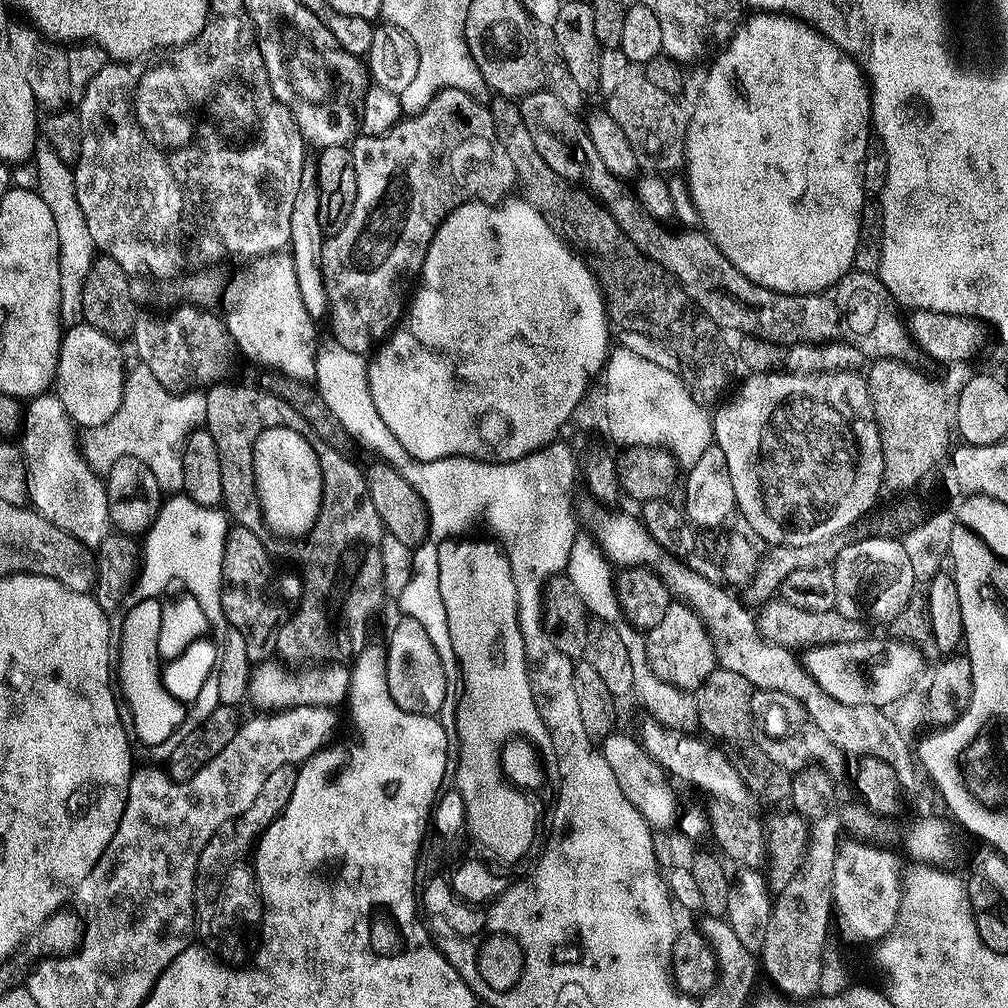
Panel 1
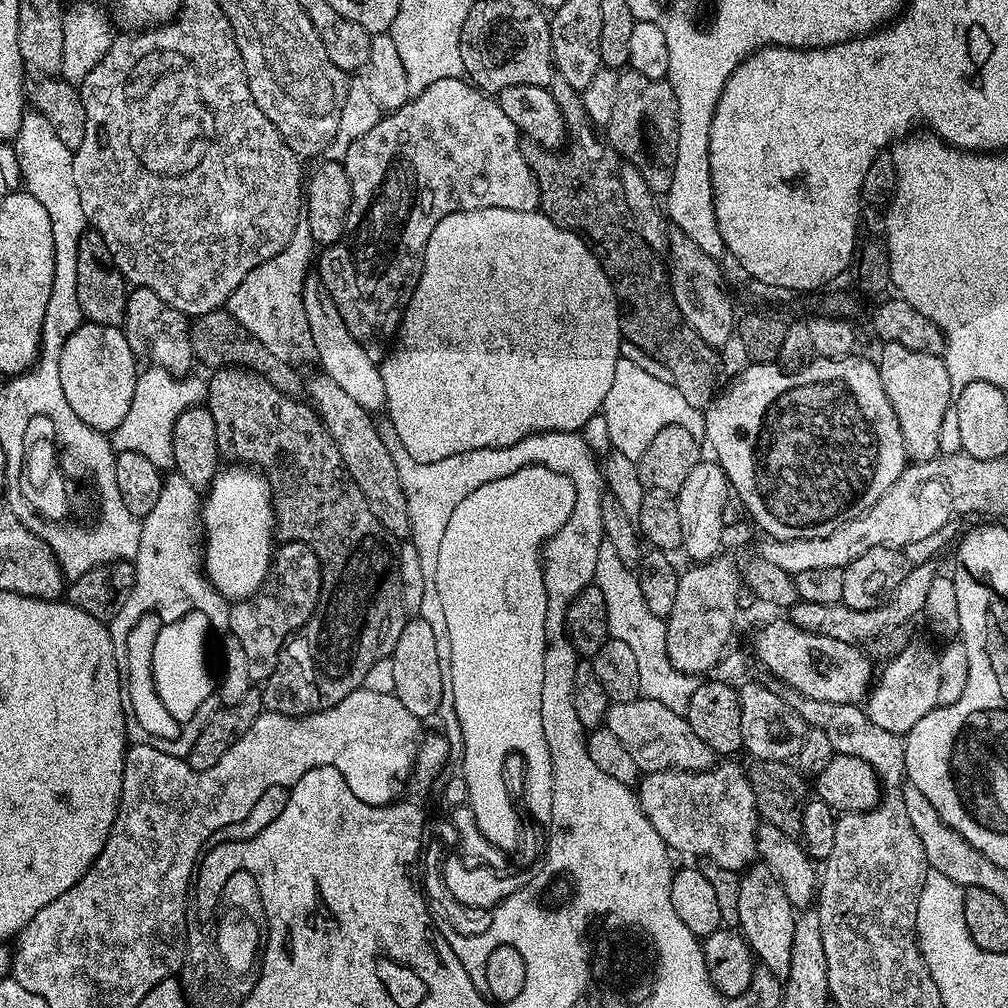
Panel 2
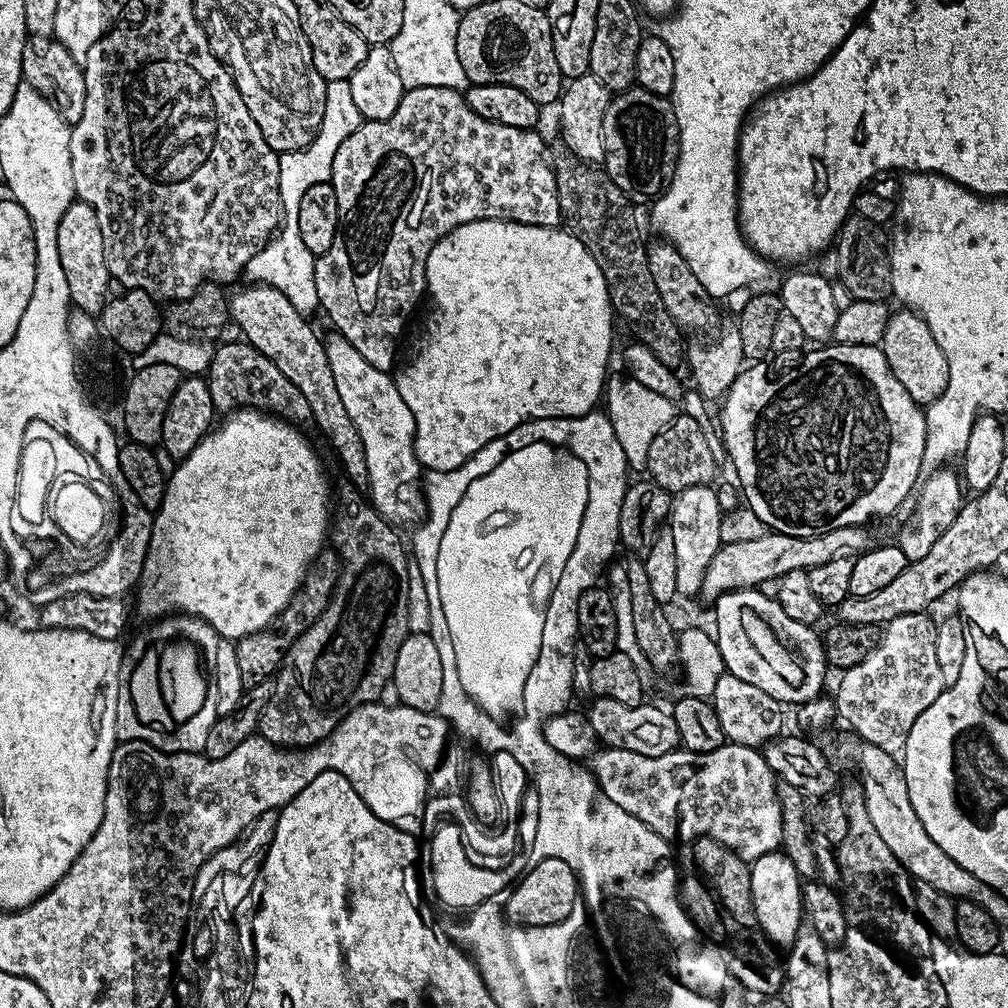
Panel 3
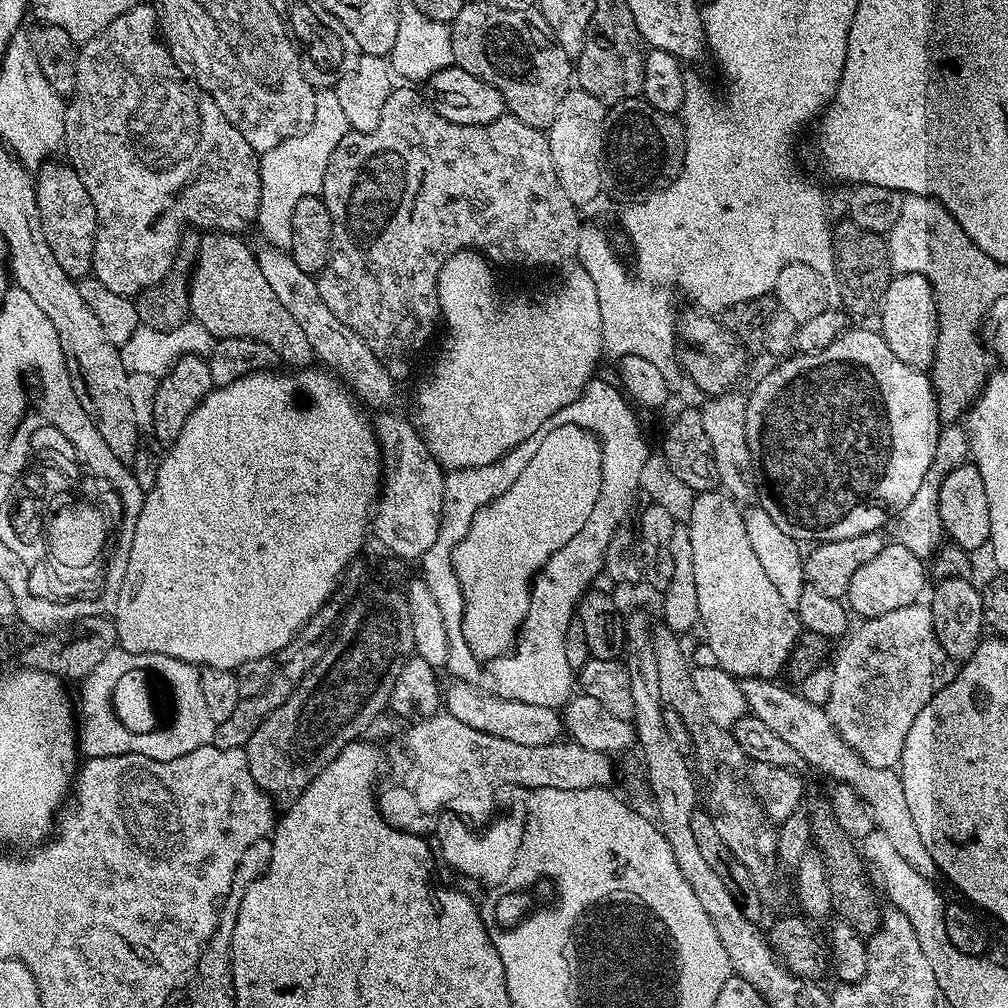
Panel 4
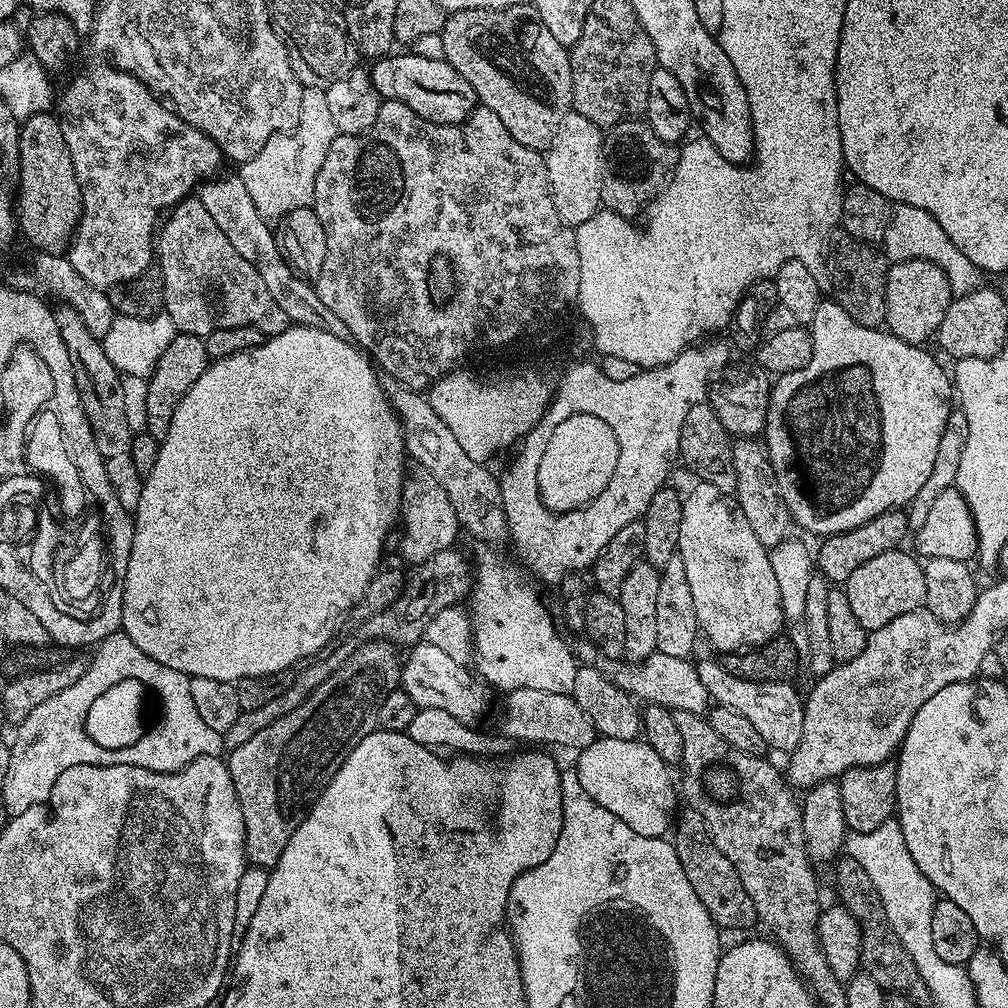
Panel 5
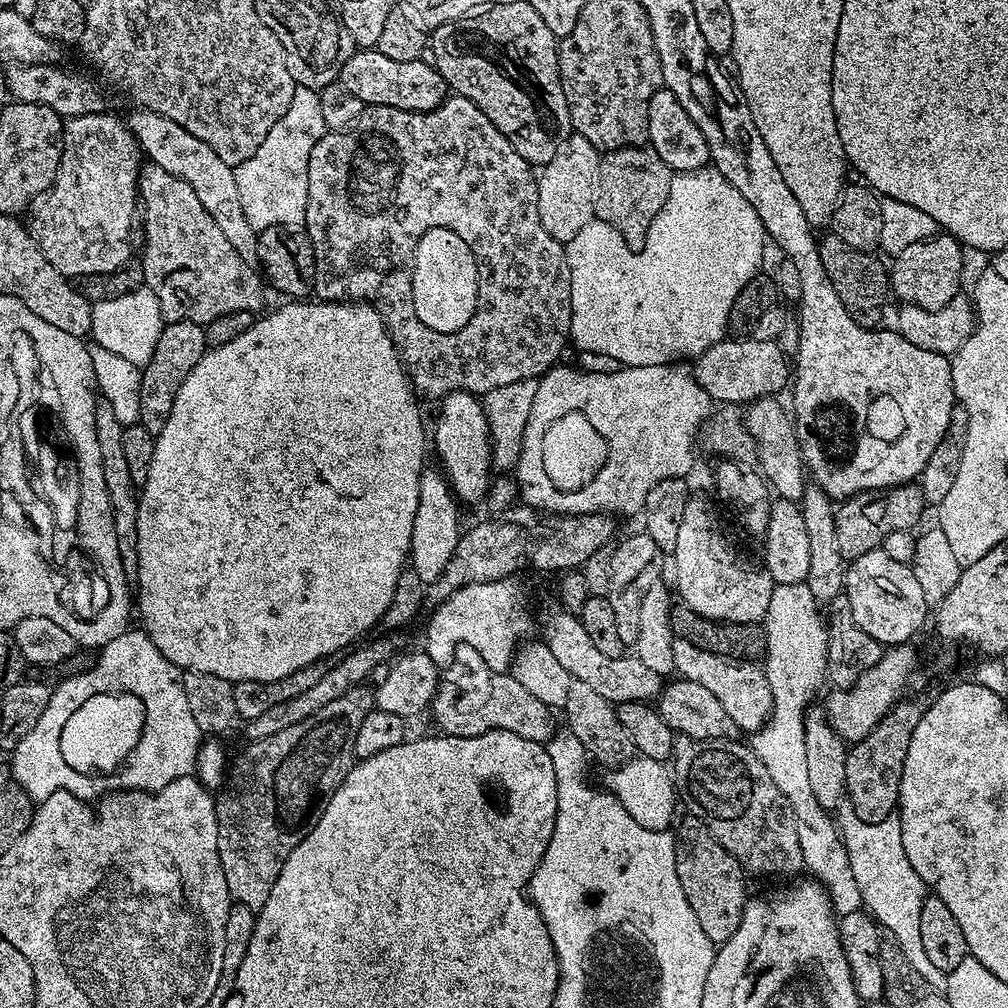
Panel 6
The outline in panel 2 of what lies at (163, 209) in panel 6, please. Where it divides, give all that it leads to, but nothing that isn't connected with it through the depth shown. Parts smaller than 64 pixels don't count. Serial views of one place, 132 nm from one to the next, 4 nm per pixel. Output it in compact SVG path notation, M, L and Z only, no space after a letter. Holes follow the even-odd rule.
M319 370L313 371L312 377L306 380L306 396L316 415L324 423L324 429L334 438L334 446L338 446L338 454L342 454L342 462L362 490L362 498L366 498L366 506L370 506L370 514L374 514L382 522L389 536L404 538L410 533L410 510L406 506L406 494L402 490L402 482L398 478L398 466L394 466L394 458L390 458L390 450L380 437L380 428L372 425L373 417L334 378Z

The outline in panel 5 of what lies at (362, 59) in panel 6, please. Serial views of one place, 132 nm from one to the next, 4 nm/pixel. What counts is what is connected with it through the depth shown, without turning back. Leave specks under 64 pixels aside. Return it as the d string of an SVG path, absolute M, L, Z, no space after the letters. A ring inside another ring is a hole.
M415 54L384 56L373 68L370 68L370 75L374 82L374 90L378 90L378 94L384 100L402 102L406 106L410 106L410 110L414 110L414 114L435 124L463 124L478 107L474 86L470 86L470 82L466 82L466 78L462 78L462 74L458 74L458 70L454 70L454 66L450 66L445 59L422 58Z

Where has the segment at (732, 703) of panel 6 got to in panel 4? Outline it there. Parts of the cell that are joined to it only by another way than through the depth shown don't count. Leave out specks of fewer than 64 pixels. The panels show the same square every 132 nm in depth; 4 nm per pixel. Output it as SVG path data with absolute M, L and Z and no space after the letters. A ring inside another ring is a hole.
M741 679L739 683L751 715L762 718L762 723L770 726L770 730L774 730L774 734L778 734L786 746L798 750L809 769L817 768L822 775L833 776L833 781L853 788L858 798L866 802L878 831L890 838L894 850L898 850L898 855L908 865L914 866L918 874L929 878L937 875L934 858L930 858L930 852L926 850L922 838L918 838L918 830L910 818L910 806L906 806L906 794L902 791L900 773L896 768L870 766L840 737L827 711L819 704L806 702L799 691L792 689L791 692L776 680Z

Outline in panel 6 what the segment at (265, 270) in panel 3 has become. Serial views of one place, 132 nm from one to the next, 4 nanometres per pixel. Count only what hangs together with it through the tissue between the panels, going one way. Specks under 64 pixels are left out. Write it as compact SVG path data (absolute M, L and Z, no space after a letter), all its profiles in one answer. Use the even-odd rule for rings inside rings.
M296 87L294 90L294 98L290 98L290 106L286 110L286 114L282 114L282 118L278 118L278 122L274 122L274 126L270 130L270 134L266 134L266 138L262 138L262 146L258 146L258 150L254 150L254 154L250 154L250 158L246 158L246 162L235 165L236 181L238 182L238 202L242 202L242 214L246 216L246 222L250 222L250 226L258 233L267 228L290 228L299 229L306 218L306 198L308 197L308 171L310 170L310 150L314 150L314 146L318 146L318 142L325 134L324 119L322 118L322 102L320 94L314 88Z

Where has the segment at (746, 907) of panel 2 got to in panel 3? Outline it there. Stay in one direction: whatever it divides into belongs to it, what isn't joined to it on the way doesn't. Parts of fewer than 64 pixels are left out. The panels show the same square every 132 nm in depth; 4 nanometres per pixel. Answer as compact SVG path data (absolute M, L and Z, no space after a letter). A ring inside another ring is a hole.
M778 850L754 860L750 870L750 892L753 895L757 927L772 944L786 950L797 937L798 926L804 923L801 878L790 858Z

